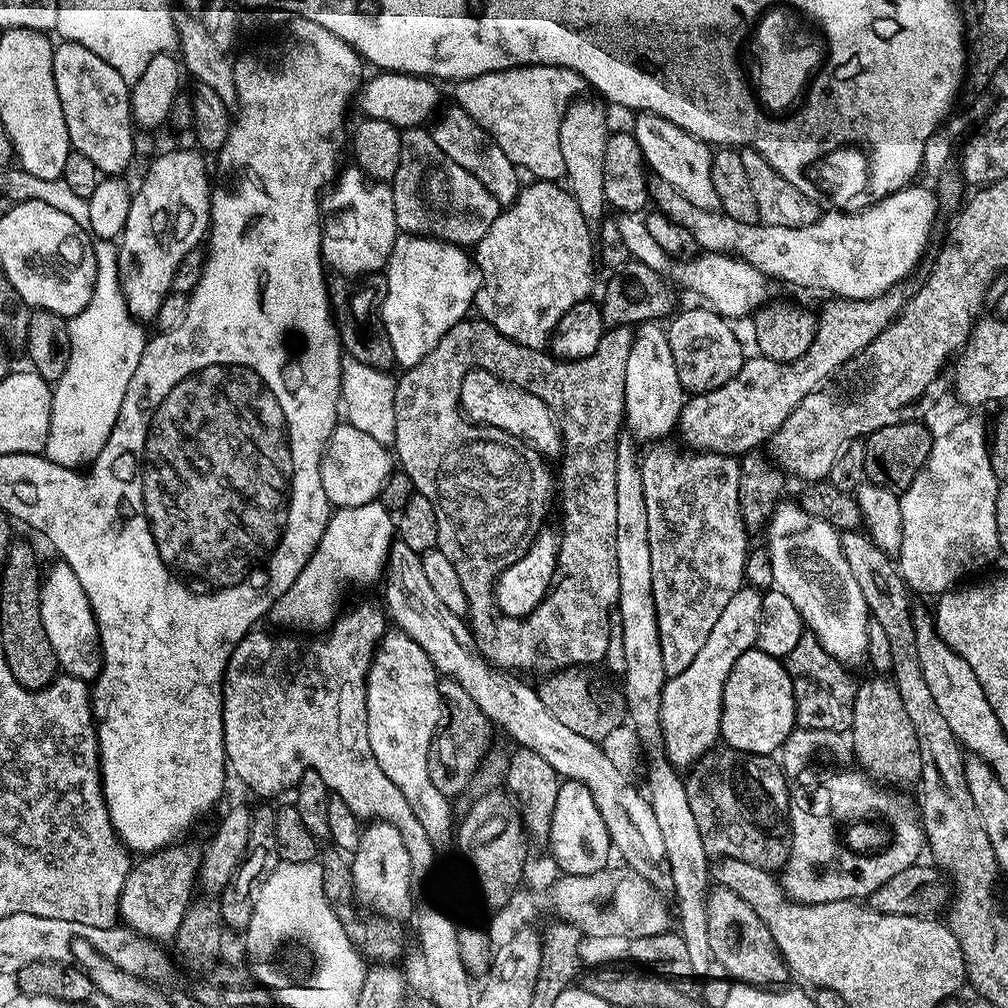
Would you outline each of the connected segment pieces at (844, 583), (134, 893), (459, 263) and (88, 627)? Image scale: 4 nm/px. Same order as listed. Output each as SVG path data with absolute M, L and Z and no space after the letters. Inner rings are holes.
M777 503L771 519L766 525L768 541L766 547L773 564L773 582L775 591L786 594L794 606L798 606L798 614L804 619L807 631L816 635L823 642L824 649L836 657L841 664L865 663L868 656L868 624L870 613L866 606L866 598L862 598L862 590L846 563L846 554L842 554L840 532L821 517L808 514L799 503Z
M160 849L141 857L141 861L131 867L123 894L120 895L119 919L134 932L156 942L171 941L175 937L192 904L192 890L196 888L201 853L178 849Z
M415 234L397 235L392 257L388 259L388 289L380 306L380 320L384 323L384 331L388 333L388 341L394 350L394 361L397 365L401 364L401 369L416 367L418 362L422 362L422 358L426 358L426 354L430 354L430 350L434 350L434 346L438 346L446 330L450 330L459 320L469 315L482 277L473 257L464 252L467 251L463 247L443 240Z
M57 562L49 572L47 569L40 585L40 605L42 626L46 626L46 638L50 638L50 646L54 646L57 665L69 676L95 681L100 673L100 631L90 598L86 598L86 590L82 590L78 574L74 574L68 564Z

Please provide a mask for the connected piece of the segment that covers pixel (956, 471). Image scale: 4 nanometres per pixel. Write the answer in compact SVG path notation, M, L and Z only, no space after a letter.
M964 420L954 425L945 436L937 435L933 439L930 458L924 469L900 496L902 542L898 549L898 567L901 578L913 593L925 592L932 597L943 594L957 582L968 578L963 576L986 567L995 556L1001 555L996 513L1001 483L990 462L990 436L982 421Z

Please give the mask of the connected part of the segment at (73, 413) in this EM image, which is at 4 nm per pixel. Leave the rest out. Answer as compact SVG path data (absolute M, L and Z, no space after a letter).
M97 271L90 302L67 321L66 370L52 388L50 430L43 455L63 468L72 469L72 456L89 456L84 466L91 465L114 430L126 386L130 386L130 372L124 364L139 364L146 343L146 335L135 323L139 324L129 313L115 273Z

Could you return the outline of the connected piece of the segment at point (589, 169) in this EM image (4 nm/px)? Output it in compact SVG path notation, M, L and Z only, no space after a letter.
M573 101L559 126L559 149L562 152L566 182L569 192L578 202L582 218L593 232L606 218L608 203L605 199L605 144L610 135L606 116L597 101Z

